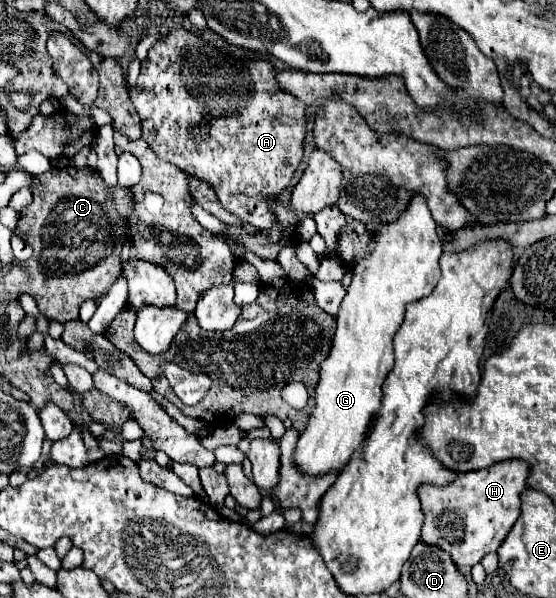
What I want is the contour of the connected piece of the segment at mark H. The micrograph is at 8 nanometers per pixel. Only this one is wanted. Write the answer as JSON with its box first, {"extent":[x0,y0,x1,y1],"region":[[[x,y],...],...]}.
{"extent":[418,460,528,568],"region":[[[502,460],[488,468],[462,472],[446,486],[422,484],[418,498],[426,516],[420,542],[442,546],[458,568],[472,568],[482,556],[496,552],[520,516],[520,494],[526,488],[528,464],[524,460]]]}

